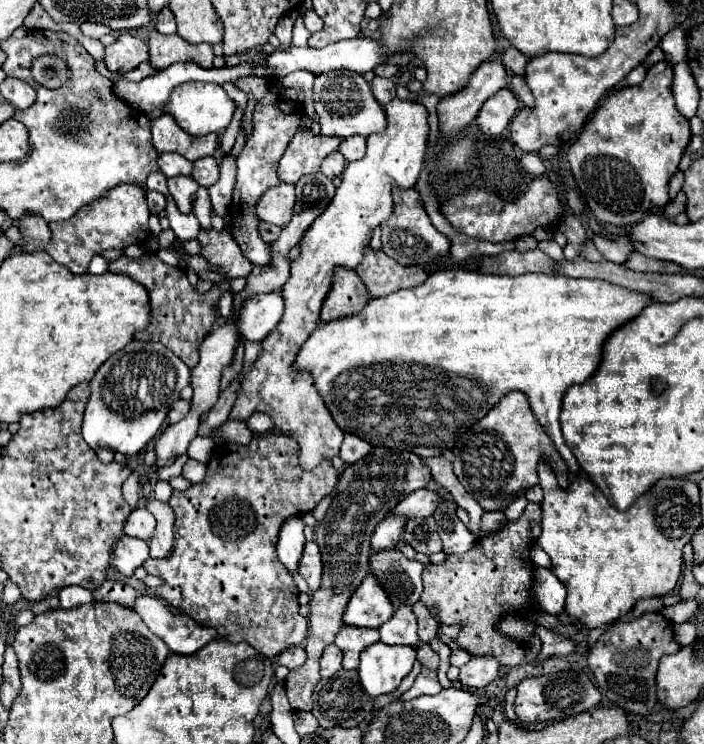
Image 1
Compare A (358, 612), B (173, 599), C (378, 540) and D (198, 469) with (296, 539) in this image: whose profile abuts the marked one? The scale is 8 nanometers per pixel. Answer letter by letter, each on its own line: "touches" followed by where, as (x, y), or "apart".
A: apart
B: touches (277, 542)
C: apart
D: apart

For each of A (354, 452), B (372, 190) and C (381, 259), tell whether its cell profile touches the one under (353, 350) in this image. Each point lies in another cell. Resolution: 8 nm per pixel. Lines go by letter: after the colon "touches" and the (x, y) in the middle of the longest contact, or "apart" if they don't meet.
A: touches (359, 437)
B: touches (315, 382)
C: touches (403, 288)

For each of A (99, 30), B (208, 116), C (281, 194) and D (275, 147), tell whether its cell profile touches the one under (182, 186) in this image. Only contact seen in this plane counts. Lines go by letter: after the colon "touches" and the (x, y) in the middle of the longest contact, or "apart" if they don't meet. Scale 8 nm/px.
A: apart
B: apart
C: apart
D: apart

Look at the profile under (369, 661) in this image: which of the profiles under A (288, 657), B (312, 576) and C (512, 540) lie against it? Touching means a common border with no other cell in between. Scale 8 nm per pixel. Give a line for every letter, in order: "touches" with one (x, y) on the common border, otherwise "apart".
A: apart
B: apart
C: apart

